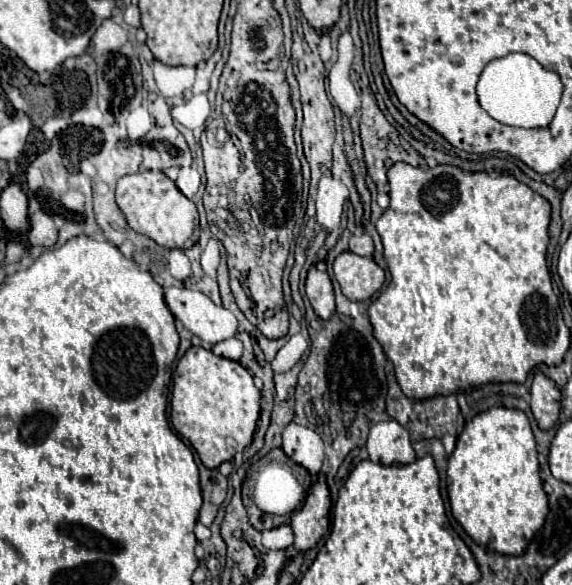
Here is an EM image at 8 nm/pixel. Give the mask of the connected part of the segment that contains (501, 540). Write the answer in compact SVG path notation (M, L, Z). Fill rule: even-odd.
M493 407L465 425L463 433L457 439L455 451L449 457L447 493L453 517L477 545L509 557L525 553L527 545L539 533L549 513L547 493L543 491L543 483L539 477L537 445L525 413L505 407Z

